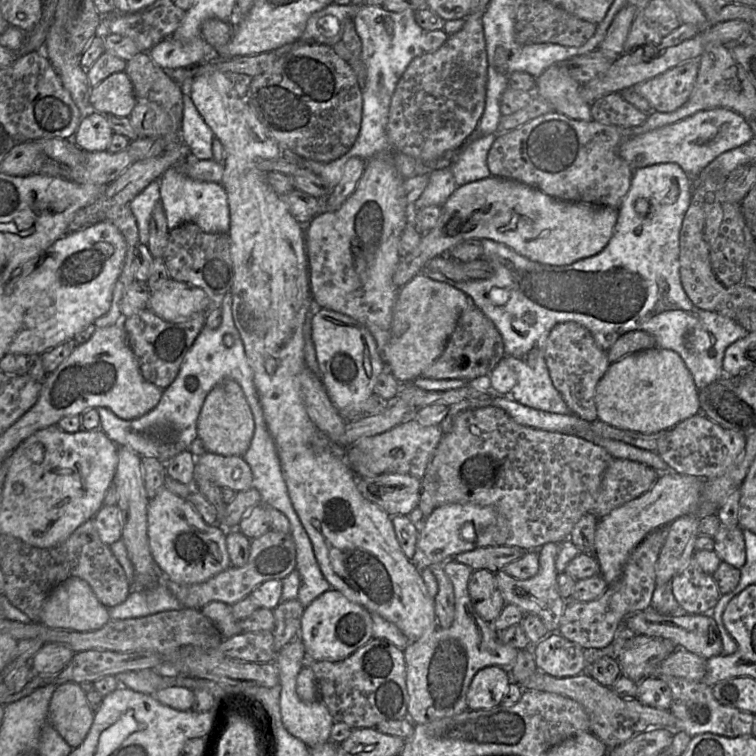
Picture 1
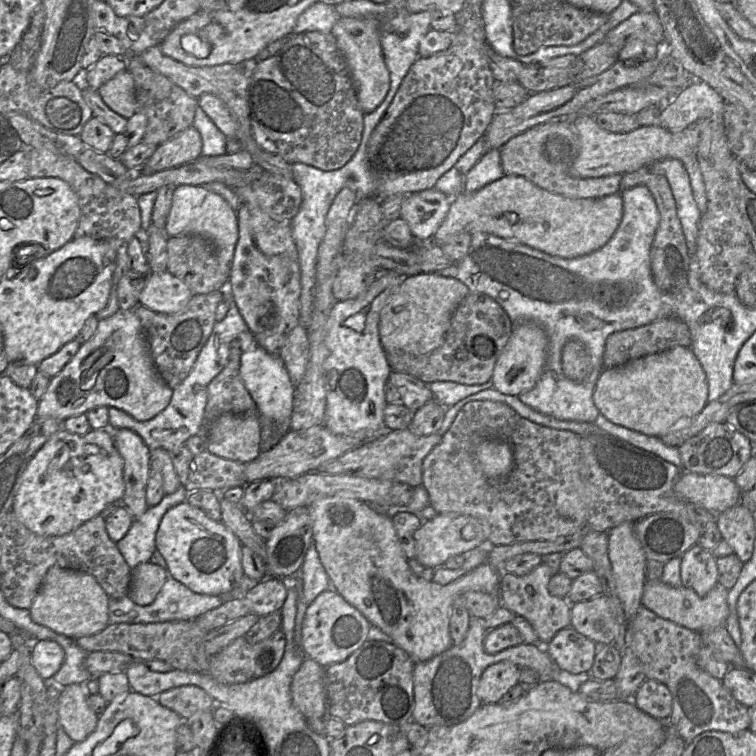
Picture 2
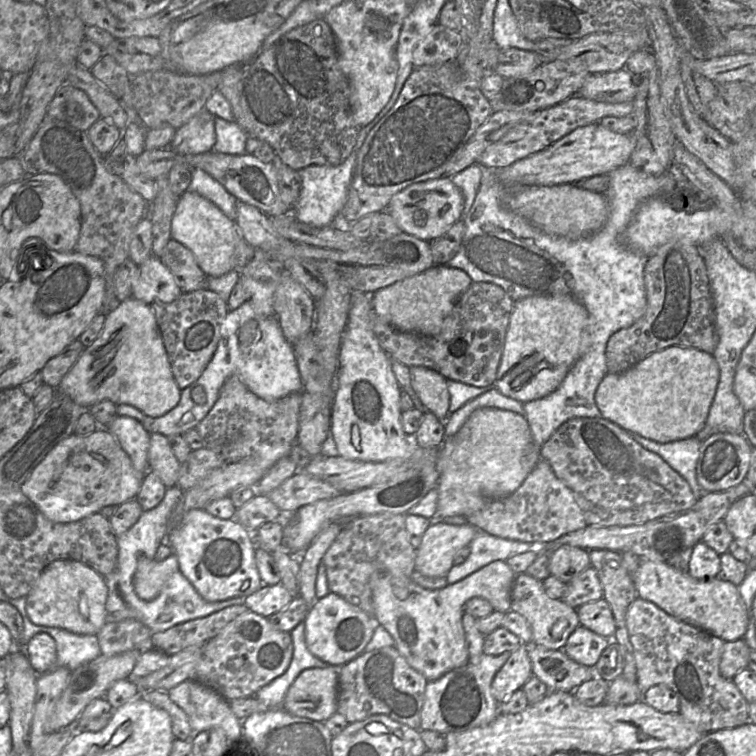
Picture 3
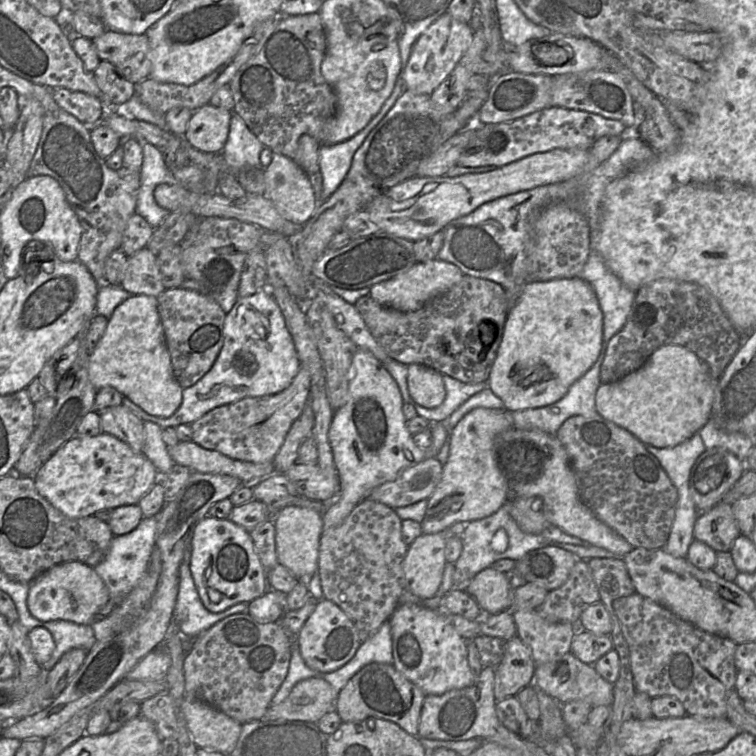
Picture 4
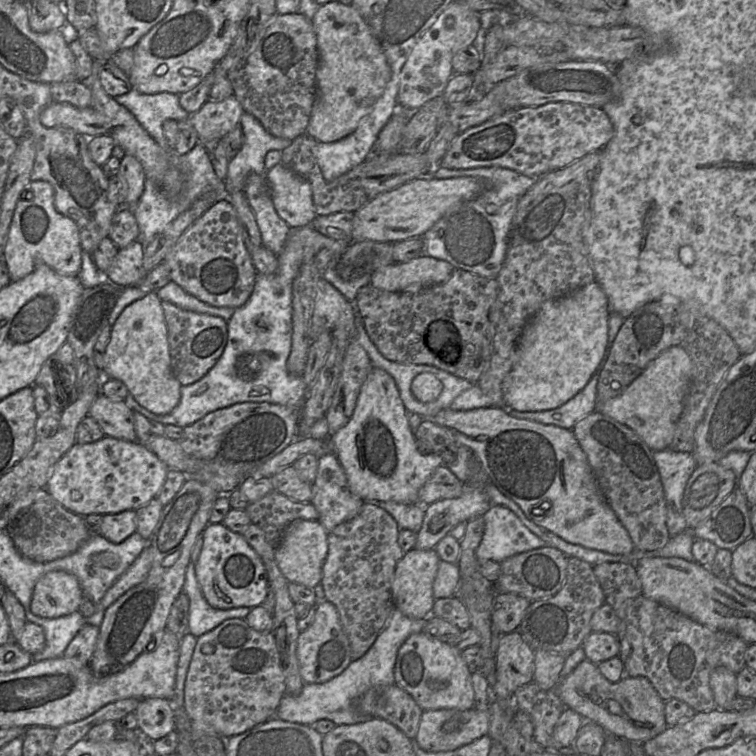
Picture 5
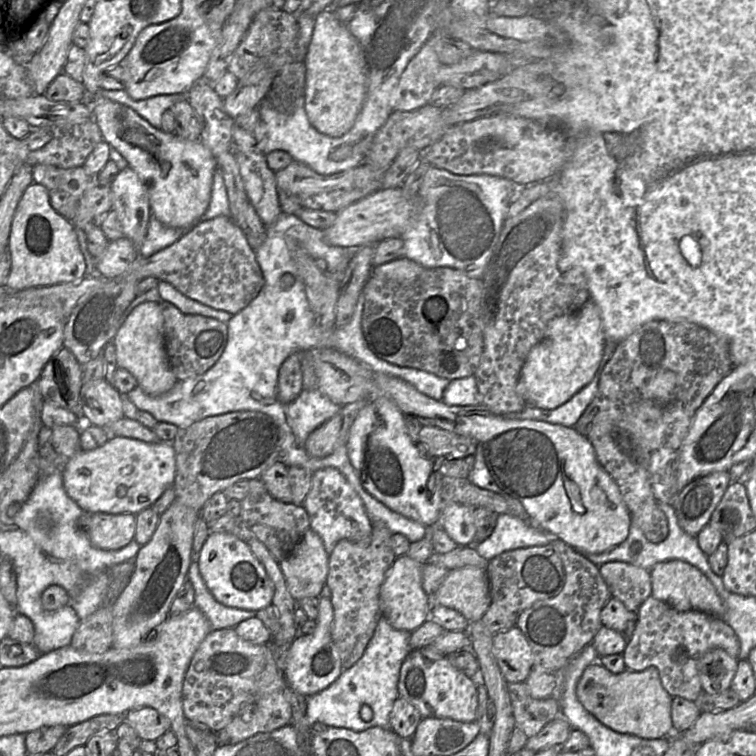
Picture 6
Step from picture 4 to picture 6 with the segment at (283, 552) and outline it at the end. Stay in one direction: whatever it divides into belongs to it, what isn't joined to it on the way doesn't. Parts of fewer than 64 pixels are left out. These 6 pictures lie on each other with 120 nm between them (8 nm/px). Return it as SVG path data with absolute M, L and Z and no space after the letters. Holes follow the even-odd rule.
M309 528L291 554L278 563L288 590L295 601L306 597L319 598L319 594L327 579L328 558L329 555L324 548L321 538L314 530Z

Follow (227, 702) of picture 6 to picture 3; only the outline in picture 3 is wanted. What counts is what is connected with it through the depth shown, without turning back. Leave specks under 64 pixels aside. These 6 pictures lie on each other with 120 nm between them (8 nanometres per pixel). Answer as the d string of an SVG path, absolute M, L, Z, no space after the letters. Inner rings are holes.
M247 611L230 621L216 636L203 645L203 654L193 672L192 680L217 691L227 701L248 698L289 667L293 655L291 635L273 627L264 616Z

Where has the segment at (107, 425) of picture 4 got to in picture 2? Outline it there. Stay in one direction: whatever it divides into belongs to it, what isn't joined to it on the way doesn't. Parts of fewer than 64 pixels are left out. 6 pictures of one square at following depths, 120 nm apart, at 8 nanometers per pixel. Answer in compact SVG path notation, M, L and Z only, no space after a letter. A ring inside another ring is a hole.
M112 430L114 444L123 459L124 494L121 504L134 519L147 510L146 487L150 469L150 449L134 431Z

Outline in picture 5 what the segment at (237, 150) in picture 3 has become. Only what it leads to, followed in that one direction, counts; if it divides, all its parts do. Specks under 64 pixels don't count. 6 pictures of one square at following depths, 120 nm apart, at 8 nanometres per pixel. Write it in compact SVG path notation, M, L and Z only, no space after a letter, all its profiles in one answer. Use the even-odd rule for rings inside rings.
M244 112L239 125L242 128L244 142L240 151L229 160L225 180L227 194L243 191L250 173L265 174L265 156L270 150L283 151L292 140L270 134L257 118Z

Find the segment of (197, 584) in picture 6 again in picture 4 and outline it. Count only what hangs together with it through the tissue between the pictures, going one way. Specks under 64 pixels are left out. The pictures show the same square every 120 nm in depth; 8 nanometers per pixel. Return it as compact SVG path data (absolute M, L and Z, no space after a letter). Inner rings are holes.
M191 545L184 551L179 568L179 590L172 619L187 638L197 638L220 620L233 614L248 613L249 603L238 603L228 609L212 613L202 604L191 571Z

